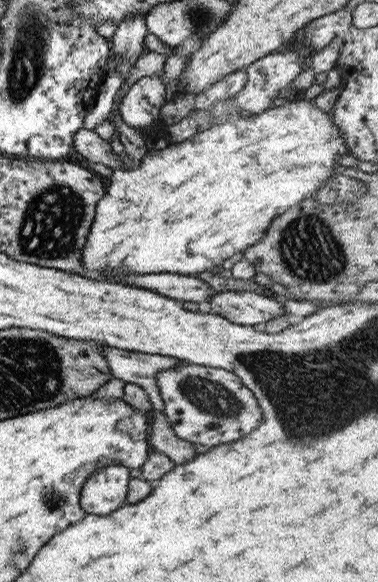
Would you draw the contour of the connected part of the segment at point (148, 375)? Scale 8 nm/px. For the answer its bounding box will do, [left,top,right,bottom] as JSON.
[102,346,183,411]

